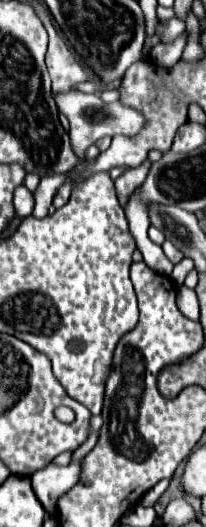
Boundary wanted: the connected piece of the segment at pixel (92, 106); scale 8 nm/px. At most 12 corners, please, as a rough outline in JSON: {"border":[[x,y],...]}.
{"border":[[79,90],[53,94],[73,152],[103,136],[135,136],[145,118]]}

